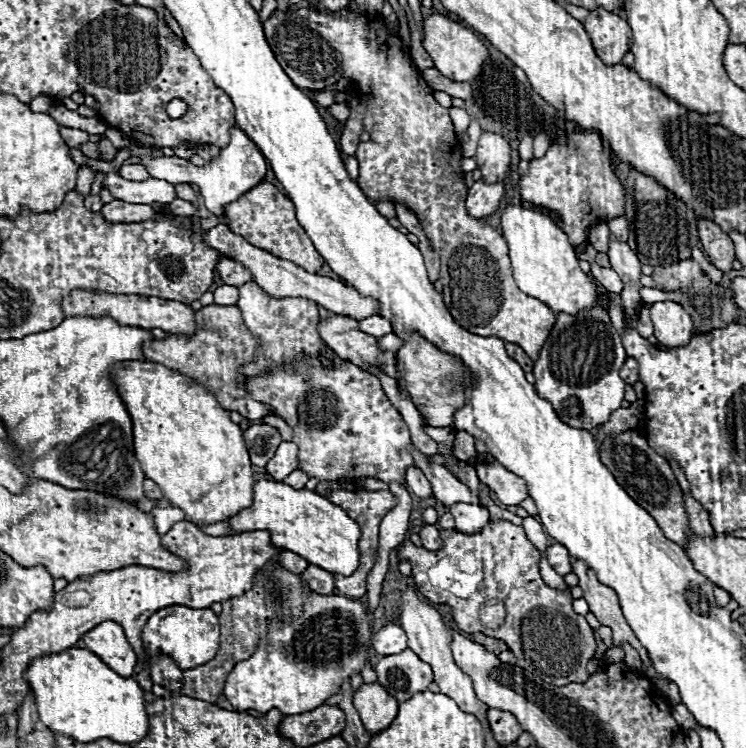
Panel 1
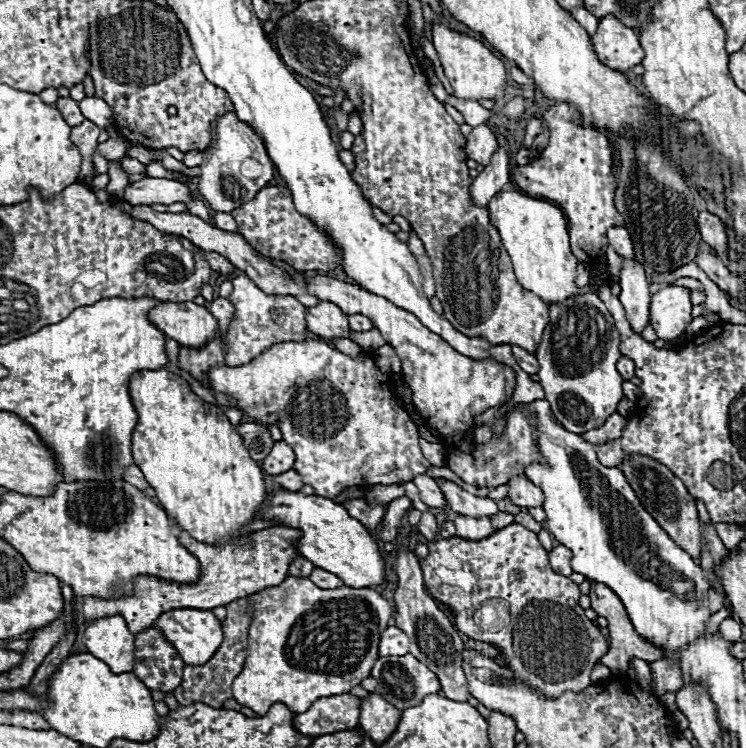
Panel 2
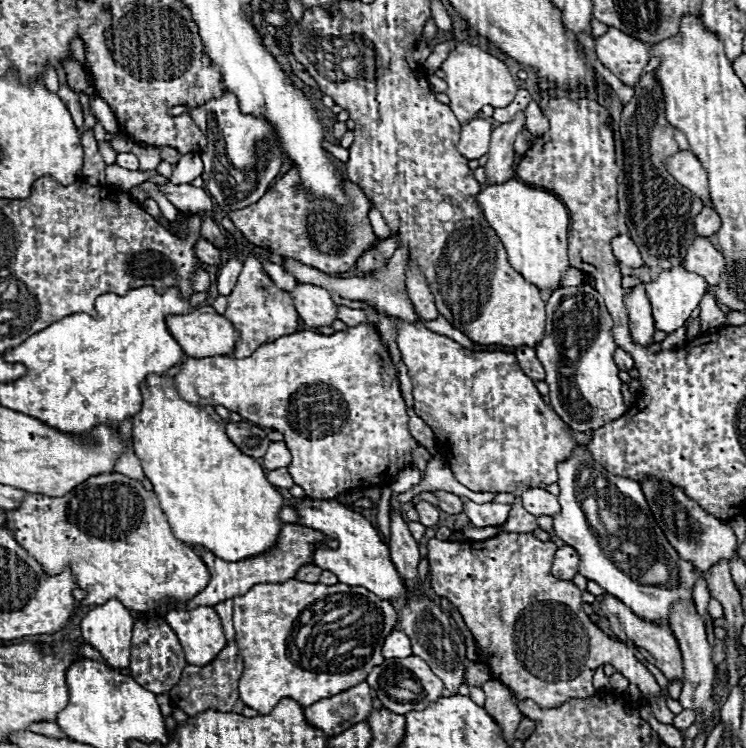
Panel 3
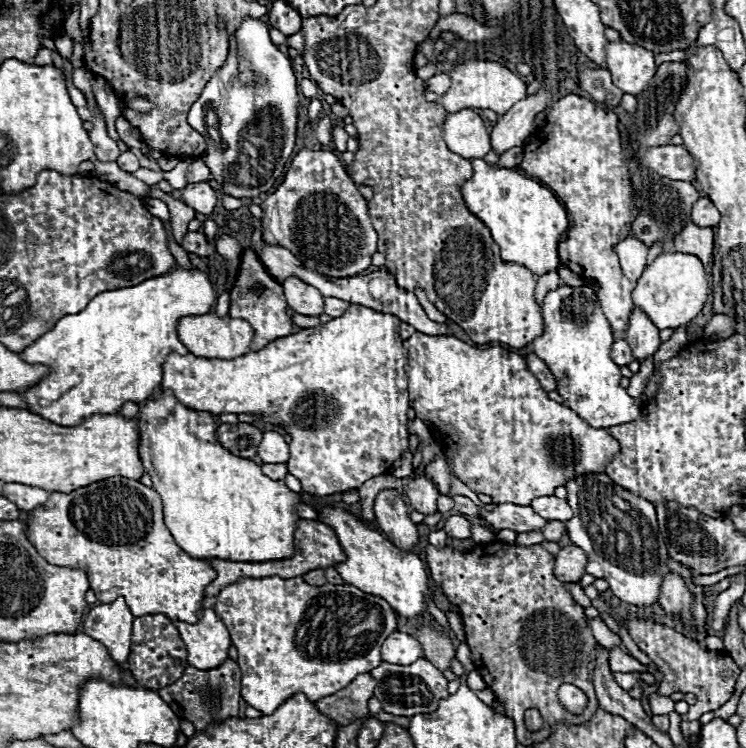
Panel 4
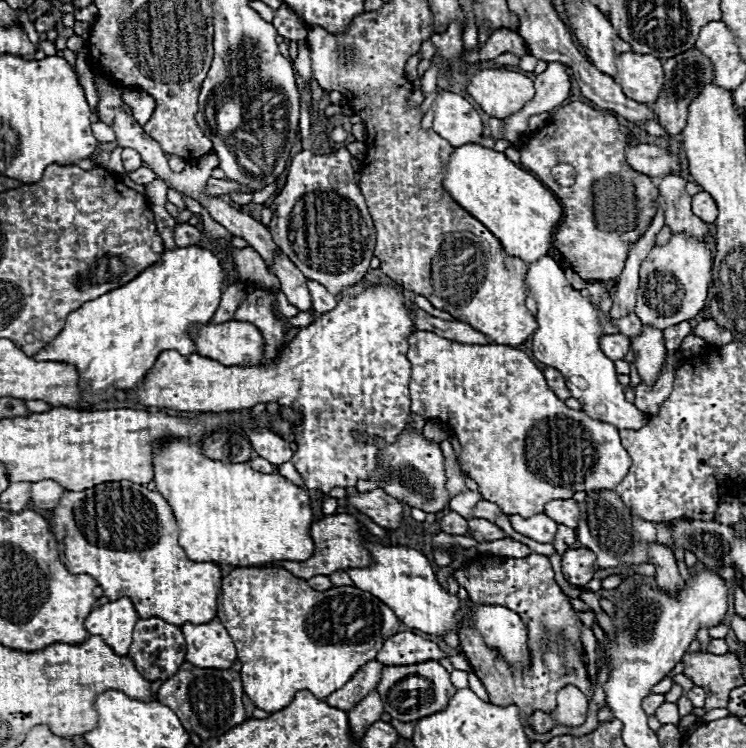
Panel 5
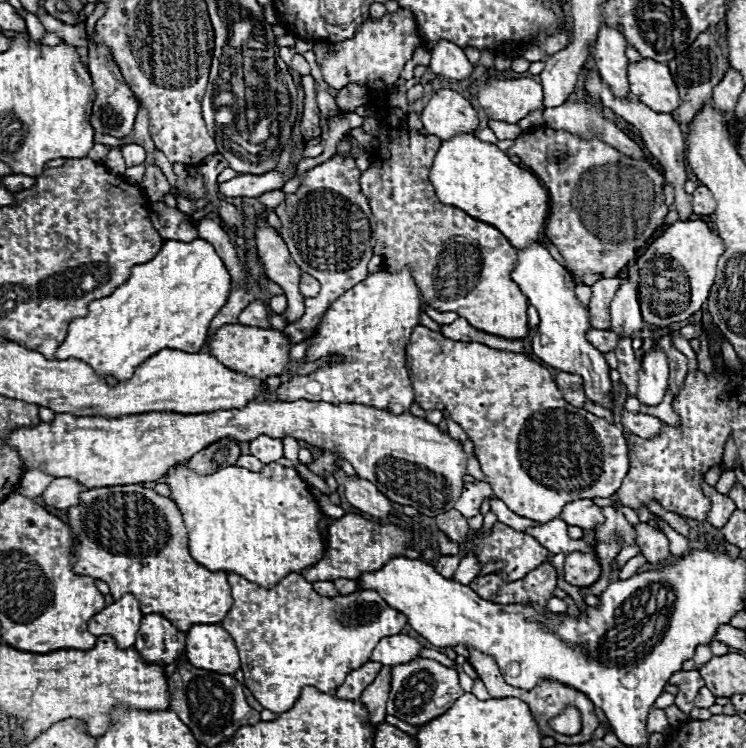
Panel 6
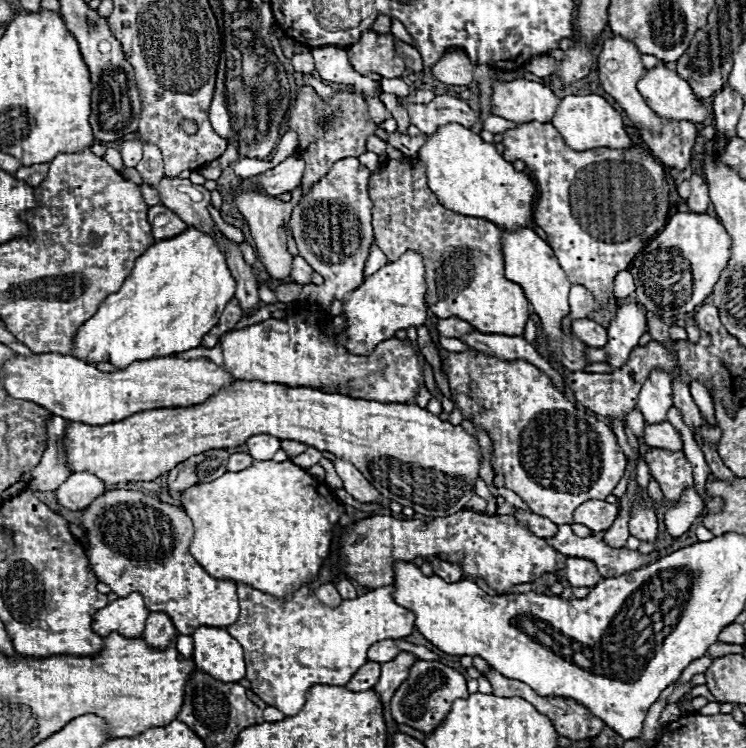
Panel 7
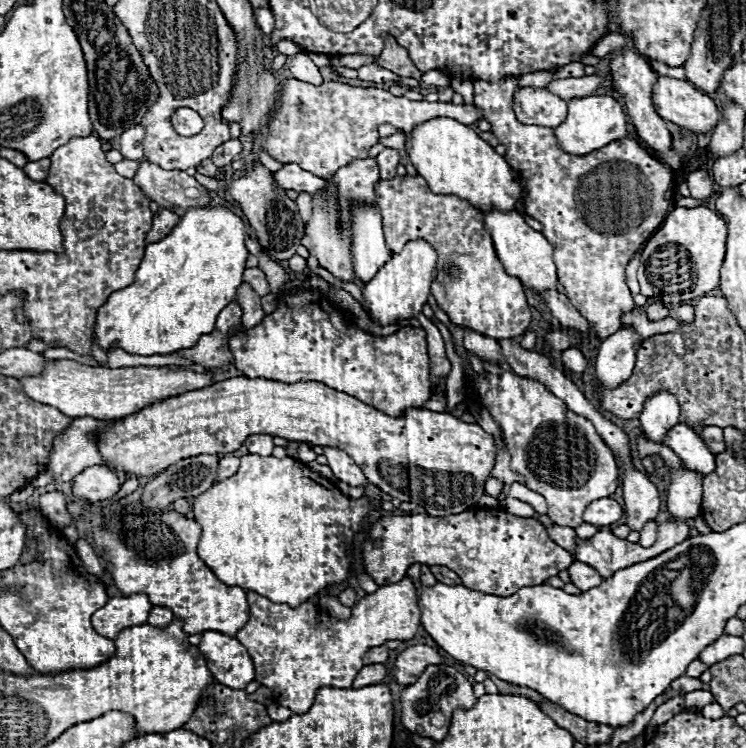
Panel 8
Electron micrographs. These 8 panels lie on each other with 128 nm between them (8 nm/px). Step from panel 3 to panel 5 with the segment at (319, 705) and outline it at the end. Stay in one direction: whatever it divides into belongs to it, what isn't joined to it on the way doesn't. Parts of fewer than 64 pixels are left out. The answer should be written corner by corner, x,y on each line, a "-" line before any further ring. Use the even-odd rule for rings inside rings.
372,660
370,664
362,666
344,688
340,688
338,692
330,694
328,698
324,698
326,704
330,704
332,708
350,712
352,708
356,708
356,704
360,700
364,700
372,690
376,690
378,682
380,682
380,672
382,672
382,664
378,664
376,660

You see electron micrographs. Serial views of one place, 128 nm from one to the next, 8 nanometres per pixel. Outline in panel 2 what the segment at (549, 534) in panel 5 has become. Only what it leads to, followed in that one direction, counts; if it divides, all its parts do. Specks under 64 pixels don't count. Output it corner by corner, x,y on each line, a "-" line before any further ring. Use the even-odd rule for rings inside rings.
434,478
448,502
448,506
464,516
494,516
498,512
498,506
490,498
474,496
466,490
462,490
458,484
444,480
444,478

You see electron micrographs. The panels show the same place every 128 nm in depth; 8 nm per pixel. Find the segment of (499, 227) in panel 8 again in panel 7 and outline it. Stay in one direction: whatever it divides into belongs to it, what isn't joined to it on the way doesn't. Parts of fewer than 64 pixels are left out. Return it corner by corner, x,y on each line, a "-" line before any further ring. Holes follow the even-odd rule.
522,228
522,232
506,232
502,230
502,242
504,242
504,262
506,262
506,278
514,284
518,284
530,304
534,306
534,312
540,316
542,332
548,336
558,336
564,342
570,342
576,350
586,352
586,344
576,338
574,332
566,334
562,330
562,320
570,314
568,306
568,292
570,292
570,282
566,272
558,266
558,260
554,258
552,248
536,236
530,228

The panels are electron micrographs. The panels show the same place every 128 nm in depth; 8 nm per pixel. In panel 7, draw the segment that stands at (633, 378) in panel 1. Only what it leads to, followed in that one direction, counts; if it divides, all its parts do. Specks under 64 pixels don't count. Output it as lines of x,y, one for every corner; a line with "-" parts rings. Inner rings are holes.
588,318
586,320
574,320
572,322
572,330
576,332
576,336
584,344
588,344
592,348
602,348
606,344
606,340
608,340
606,328
600,326
600,324
596,324
594,320
588,320

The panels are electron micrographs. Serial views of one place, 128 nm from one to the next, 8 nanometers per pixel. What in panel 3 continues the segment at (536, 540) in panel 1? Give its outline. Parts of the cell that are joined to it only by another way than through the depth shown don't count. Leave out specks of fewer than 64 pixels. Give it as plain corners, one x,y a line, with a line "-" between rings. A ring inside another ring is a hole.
396,316
388,318
396,320
396,342
402,360
408,366
408,376
414,384
414,410
434,430
436,440
446,440
446,452
452,454
448,456
448,466
456,480
474,492
512,492
516,496
514,520
508,520
502,530
534,532
538,524
534,516
530,516
530,512
518,504
518,496
530,486
548,486
558,480
556,464
566,460
572,448
578,446
568,432
570,428
560,420
560,416
554,414
554,410
544,404
534,382
522,372
522,368
518,368
518,362
514,362
514,354
472,352
448,336
428,330
422,322
410,324

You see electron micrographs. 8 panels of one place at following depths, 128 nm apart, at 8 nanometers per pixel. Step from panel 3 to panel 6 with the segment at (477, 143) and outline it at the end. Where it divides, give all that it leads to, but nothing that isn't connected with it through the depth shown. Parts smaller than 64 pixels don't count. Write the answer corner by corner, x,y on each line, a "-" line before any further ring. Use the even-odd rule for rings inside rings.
438,90
420,114
428,134
450,140
458,134
470,134
478,128
478,114
470,102
454,90

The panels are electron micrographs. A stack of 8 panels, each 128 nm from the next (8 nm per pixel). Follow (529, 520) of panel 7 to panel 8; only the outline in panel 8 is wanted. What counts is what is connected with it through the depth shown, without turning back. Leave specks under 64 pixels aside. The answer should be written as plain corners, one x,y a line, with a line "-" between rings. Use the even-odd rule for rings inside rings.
554,524
554,526
548,526
546,532
548,532
548,536
550,536
556,544
560,544
562,548
566,548
568,552
570,552
570,548
574,548
574,540
576,540
576,532
574,532
574,528

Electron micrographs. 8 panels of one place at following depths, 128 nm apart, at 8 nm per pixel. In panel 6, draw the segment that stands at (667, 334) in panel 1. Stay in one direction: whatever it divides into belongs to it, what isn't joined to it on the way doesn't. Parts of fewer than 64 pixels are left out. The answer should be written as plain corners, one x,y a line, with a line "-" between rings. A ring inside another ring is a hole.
702,220
676,222
660,238
656,238
636,260
638,300
646,326
672,326
698,312
708,300
708,292
716,278
716,262
722,252
722,238

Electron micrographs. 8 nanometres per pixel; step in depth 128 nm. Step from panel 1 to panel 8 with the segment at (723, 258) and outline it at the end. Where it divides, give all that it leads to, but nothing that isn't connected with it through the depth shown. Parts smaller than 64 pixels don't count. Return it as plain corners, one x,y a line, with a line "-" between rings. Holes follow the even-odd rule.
696,170
696,172
692,172
692,174
688,176
686,182
688,182
688,188
690,188
690,196
696,198
700,204
704,204
704,200
712,196
712,186
714,186
714,182
712,182
712,178
710,178
708,172

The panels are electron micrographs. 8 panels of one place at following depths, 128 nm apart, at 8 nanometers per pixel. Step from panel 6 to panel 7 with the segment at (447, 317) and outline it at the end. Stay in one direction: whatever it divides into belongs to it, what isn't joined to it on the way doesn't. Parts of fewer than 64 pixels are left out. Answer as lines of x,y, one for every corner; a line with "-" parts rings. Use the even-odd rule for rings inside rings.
456,316
438,318
438,320
436,320
436,330
438,330
442,336
448,336
448,338
460,338
462,332
470,332
470,324
468,324
466,320
456,318

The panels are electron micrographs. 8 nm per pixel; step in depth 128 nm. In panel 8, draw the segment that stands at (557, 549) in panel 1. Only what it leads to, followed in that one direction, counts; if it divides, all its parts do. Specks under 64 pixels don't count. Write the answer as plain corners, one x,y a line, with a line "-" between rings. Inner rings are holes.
574,560
568,568
568,574
570,574
570,580
572,584
576,584
580,590
586,590
586,588
594,588
594,584
602,584
602,576
588,564
584,562
578,562

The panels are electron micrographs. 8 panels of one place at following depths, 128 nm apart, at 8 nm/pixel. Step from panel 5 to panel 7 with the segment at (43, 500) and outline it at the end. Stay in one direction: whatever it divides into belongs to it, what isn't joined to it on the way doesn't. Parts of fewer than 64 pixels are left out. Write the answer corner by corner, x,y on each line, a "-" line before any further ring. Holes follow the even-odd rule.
74,472
66,482
56,490
56,500
68,510
82,510
94,496
100,496
106,490
102,480
90,472

